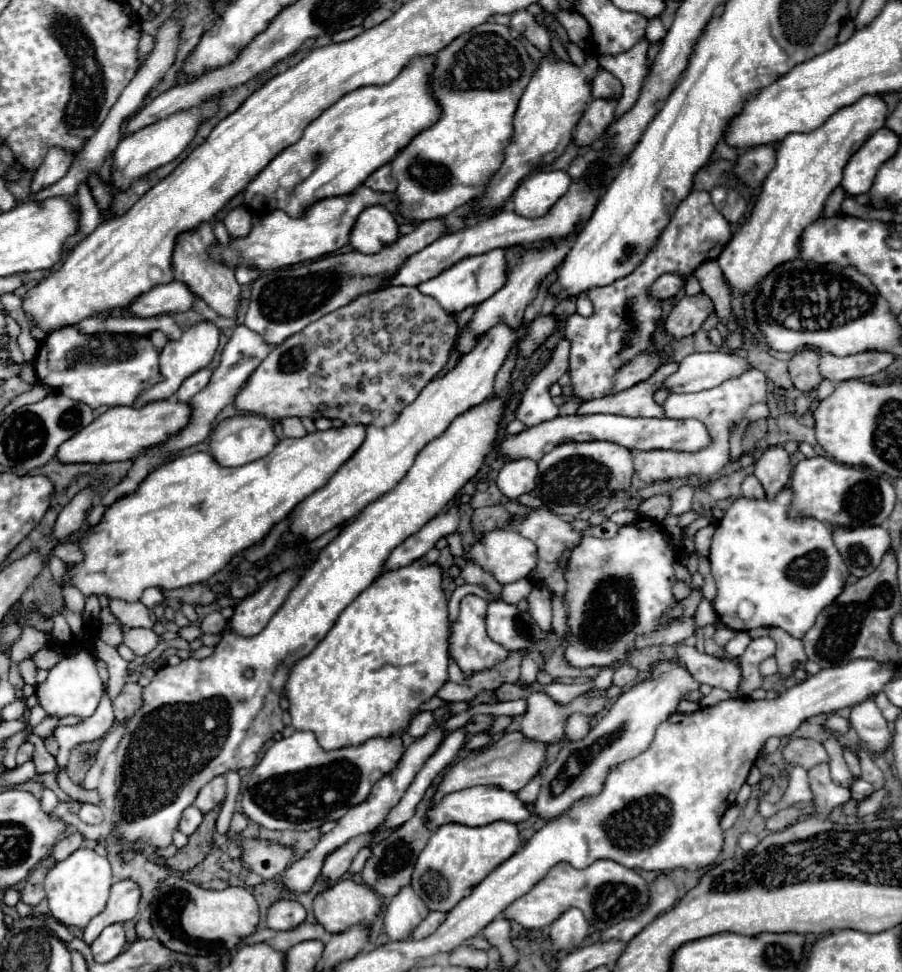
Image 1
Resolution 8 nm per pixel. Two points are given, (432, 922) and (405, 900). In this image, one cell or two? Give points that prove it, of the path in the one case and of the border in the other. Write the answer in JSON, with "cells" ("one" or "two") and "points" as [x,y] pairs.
{"cells":"two","points":[[412,938],[412,933],[416,930],[416,927],[431,912]]}

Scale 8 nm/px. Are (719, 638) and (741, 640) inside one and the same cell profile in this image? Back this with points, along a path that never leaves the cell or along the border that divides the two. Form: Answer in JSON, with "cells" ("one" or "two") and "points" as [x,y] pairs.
{"cells":"two","points":[[722,650],[726,646],[726,643],[728,643],[730,639],[733,639],[737,635],[737,632]]}

